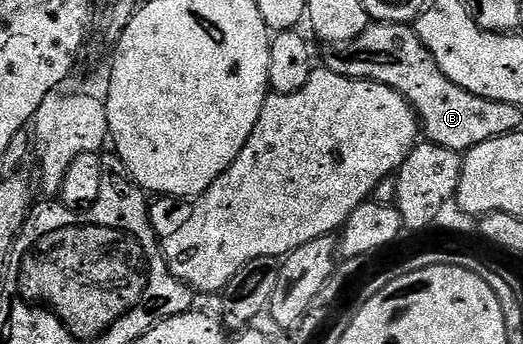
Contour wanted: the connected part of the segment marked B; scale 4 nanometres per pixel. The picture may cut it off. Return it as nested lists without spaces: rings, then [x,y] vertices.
[[[374,23],[356,40],[356,48],[354,56],[327,57],[323,60],[324,67],[353,80],[374,80],[393,88],[416,112],[424,135],[425,132],[429,135],[428,143],[464,154],[494,138],[493,124],[485,117],[487,101],[452,84],[412,27]]]

